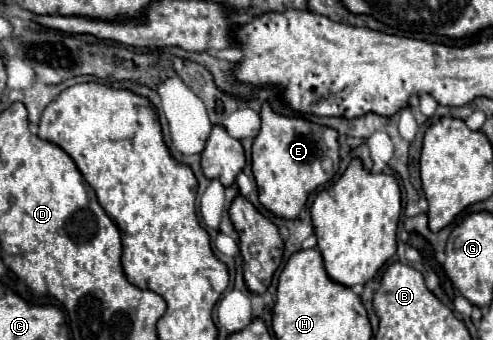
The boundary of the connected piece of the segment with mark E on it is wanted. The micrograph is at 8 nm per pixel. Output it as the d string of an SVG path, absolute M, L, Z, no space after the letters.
M269 104L261 108L261 130L253 140L251 168L259 188L259 202L277 218L295 220L309 194L329 182L339 170L337 132L309 120L275 114Z

